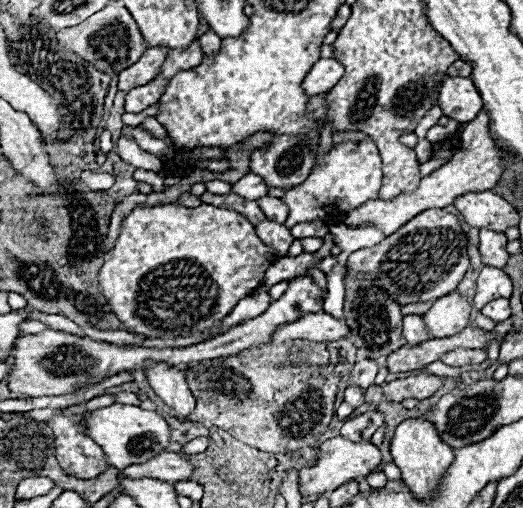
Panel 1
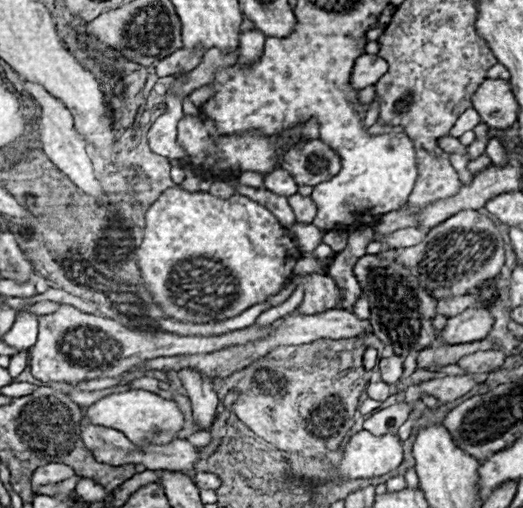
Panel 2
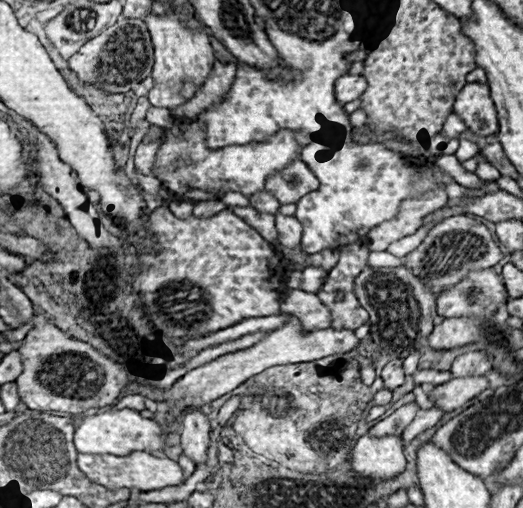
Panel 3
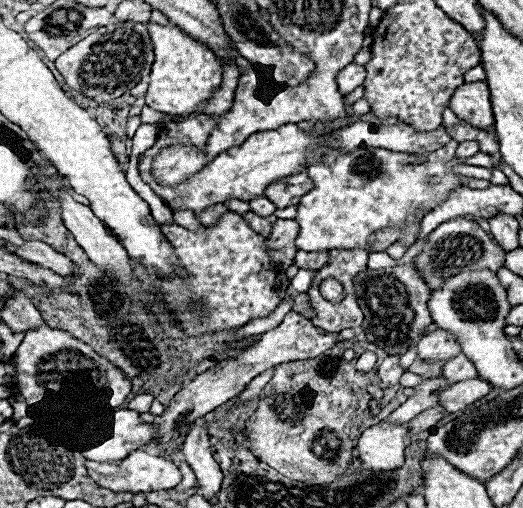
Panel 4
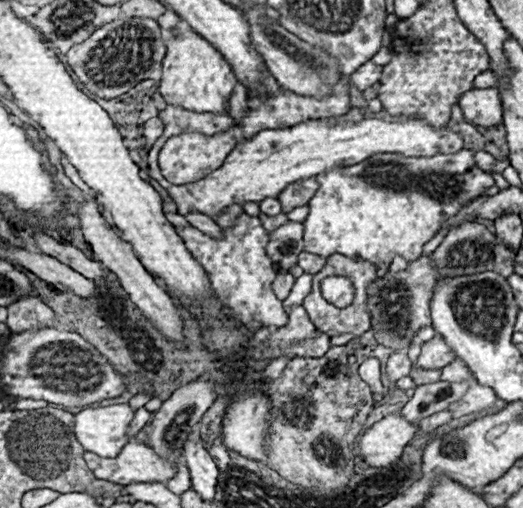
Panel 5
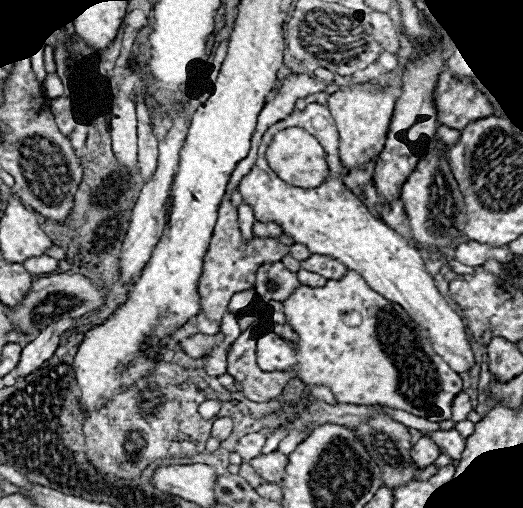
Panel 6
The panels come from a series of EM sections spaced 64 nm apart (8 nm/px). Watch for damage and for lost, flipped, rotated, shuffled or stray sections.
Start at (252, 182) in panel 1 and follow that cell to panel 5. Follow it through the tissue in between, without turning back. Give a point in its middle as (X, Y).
(273, 207)

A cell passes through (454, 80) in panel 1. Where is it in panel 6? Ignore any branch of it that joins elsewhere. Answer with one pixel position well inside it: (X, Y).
(506, 361)

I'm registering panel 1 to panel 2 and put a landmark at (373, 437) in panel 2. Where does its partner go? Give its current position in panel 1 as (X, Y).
(351, 438)

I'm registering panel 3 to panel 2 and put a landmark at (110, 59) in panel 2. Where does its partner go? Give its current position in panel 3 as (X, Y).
(96, 85)

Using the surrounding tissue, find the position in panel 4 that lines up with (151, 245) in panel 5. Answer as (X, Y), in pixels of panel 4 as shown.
(145, 251)

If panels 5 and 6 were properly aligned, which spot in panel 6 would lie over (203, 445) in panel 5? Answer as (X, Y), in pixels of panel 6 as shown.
(66, 332)

